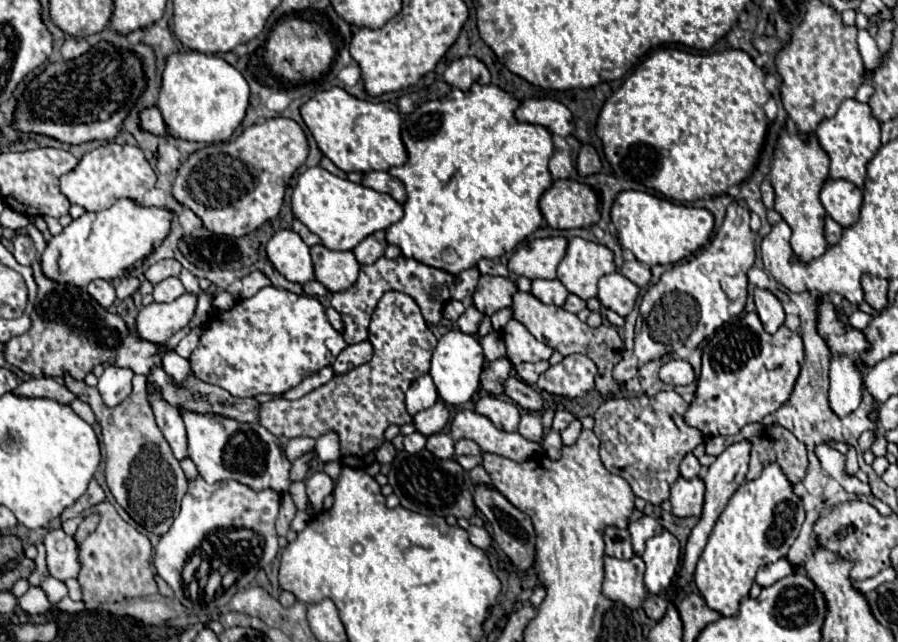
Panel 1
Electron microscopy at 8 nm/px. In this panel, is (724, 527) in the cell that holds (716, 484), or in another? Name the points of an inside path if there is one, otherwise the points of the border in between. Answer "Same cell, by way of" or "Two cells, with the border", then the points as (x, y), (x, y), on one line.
Two cells, with the border (694, 573), (715, 522), (719, 519), (721, 512), (725, 509), (731, 496), (737, 491), (737, 488), (746, 481)

